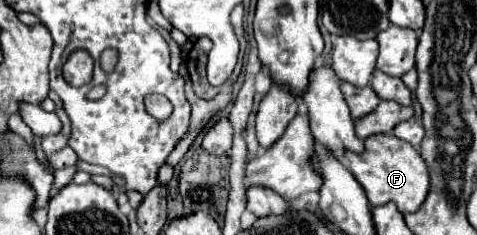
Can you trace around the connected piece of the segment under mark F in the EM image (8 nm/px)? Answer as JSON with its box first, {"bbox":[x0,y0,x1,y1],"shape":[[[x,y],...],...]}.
{"bbox":[345,135,429,213],"shape":[[[371,135],[365,139],[365,153],[355,155],[347,151],[345,157],[349,161],[351,173],[355,175],[359,185],[365,189],[371,207],[395,201],[401,213],[409,213],[409,211],[417,211],[427,199],[427,193],[429,193],[427,165],[419,149],[415,149],[413,145],[407,145],[395,135]]]}

